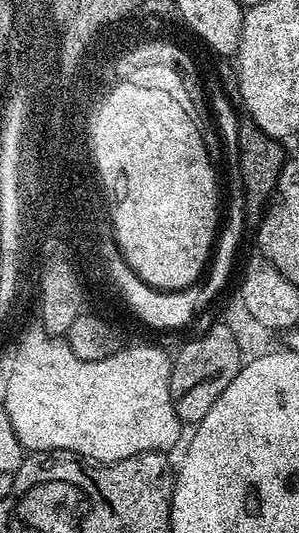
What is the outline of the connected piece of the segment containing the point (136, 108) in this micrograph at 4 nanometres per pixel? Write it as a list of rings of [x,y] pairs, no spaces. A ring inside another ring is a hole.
[[[119,87],[103,107],[98,107],[95,123],[89,124],[89,145],[95,147],[97,169],[103,174],[107,194],[110,231],[124,260],[144,282],[161,291],[179,292],[200,282],[212,256],[221,217],[216,164],[201,141],[193,115],[164,94],[139,91],[139,87]]]

